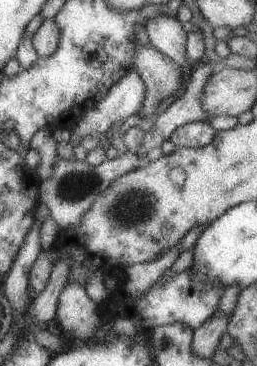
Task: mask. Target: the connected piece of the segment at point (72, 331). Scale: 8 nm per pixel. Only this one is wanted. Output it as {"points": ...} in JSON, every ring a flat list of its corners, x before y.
{"points":[[67,283,64,287,59,296,56,315,64,335,84,342,97,339,95,333,104,324,97,304,87,296,85,286,79,284]]}

